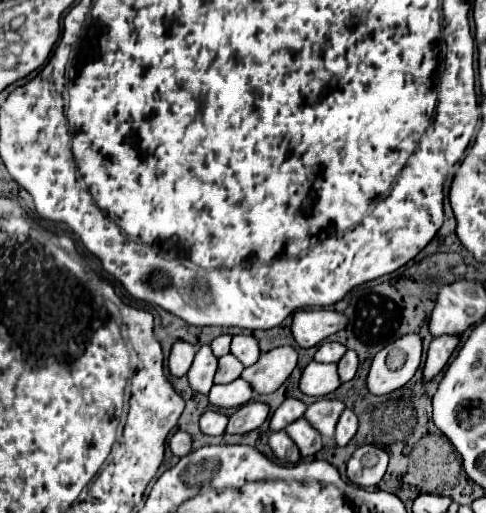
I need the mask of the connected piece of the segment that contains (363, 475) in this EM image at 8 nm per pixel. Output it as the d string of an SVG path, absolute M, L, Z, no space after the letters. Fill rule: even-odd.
M361 445L347 461L347 477L353 485L371 487L377 485L387 469L389 455L375 445Z

